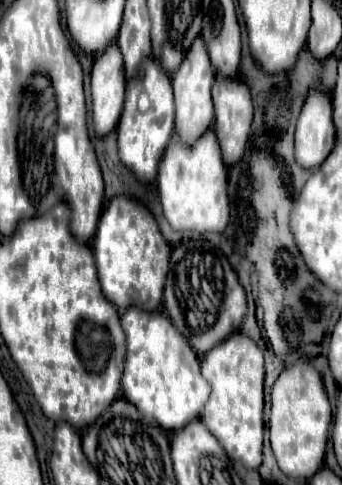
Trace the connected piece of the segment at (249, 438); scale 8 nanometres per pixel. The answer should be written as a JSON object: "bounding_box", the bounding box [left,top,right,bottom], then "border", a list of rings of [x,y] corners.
{"bounding_box":[201,333,263,469],"border":[[[233,333],[211,351],[201,355],[201,373],[211,385],[209,401],[203,407],[201,421],[223,445],[231,461],[239,461],[247,469],[261,465],[263,447],[263,353],[243,333]]]}

